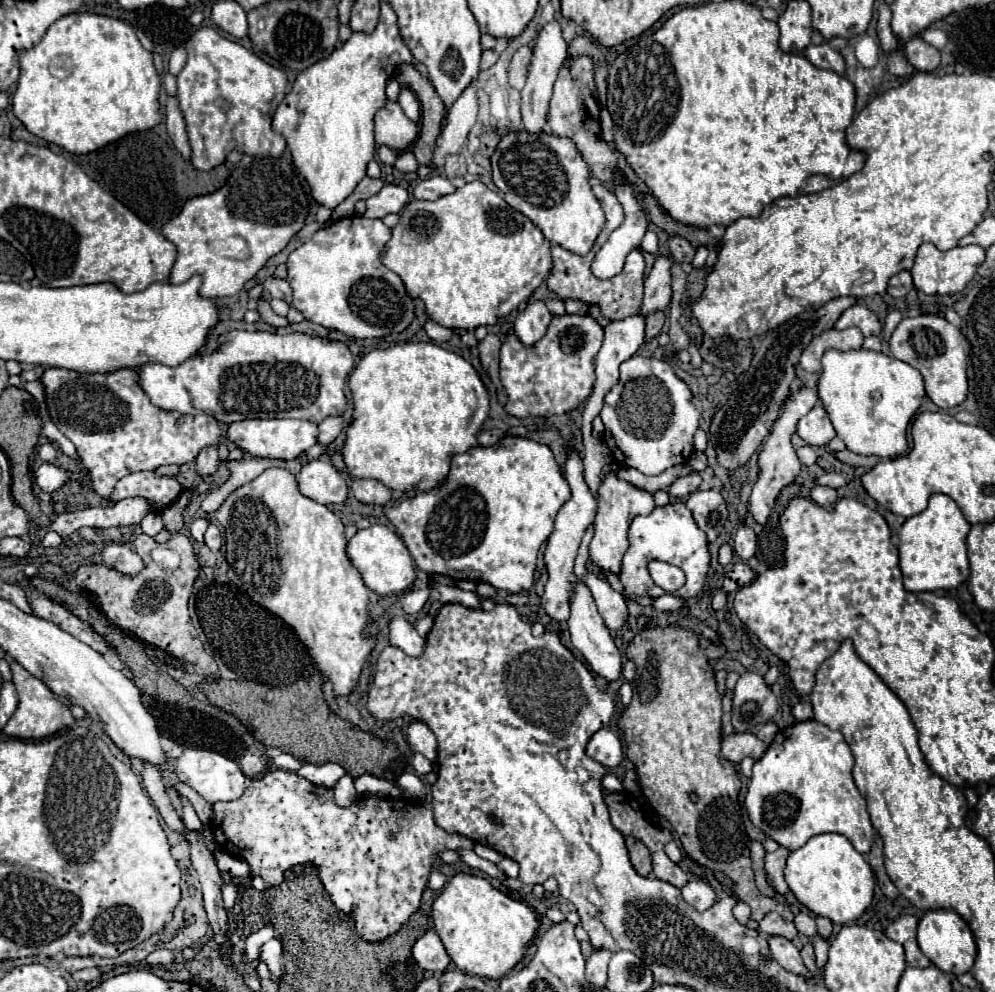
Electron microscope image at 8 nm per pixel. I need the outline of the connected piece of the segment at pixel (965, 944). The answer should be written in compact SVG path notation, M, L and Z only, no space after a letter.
M927 910L917 926L917 942L923 954L943 972L963 974L969 972L977 954L977 946L969 924L955 910Z

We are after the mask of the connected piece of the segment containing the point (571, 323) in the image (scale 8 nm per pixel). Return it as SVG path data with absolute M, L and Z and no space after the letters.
M553 316L547 334L533 346L523 346L509 334L501 346L501 382L507 390L505 410L517 418L565 414L589 398L595 382L595 356L603 328L591 316Z

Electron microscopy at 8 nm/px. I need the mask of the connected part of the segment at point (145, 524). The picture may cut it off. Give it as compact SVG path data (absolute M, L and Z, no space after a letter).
M149 514L149 516L145 516L143 520L141 520L141 530L145 532L145 534L149 534L149 536L155 536L161 528L163 528L163 522L159 520L159 516L155 516L155 514Z

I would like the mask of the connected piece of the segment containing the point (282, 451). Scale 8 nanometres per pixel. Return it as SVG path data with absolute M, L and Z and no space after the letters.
M247 420L247 422L233 422L227 430L227 438L235 442L241 450L249 456L271 456L271 458L299 458L311 446L317 444L319 428L315 422L307 420Z

